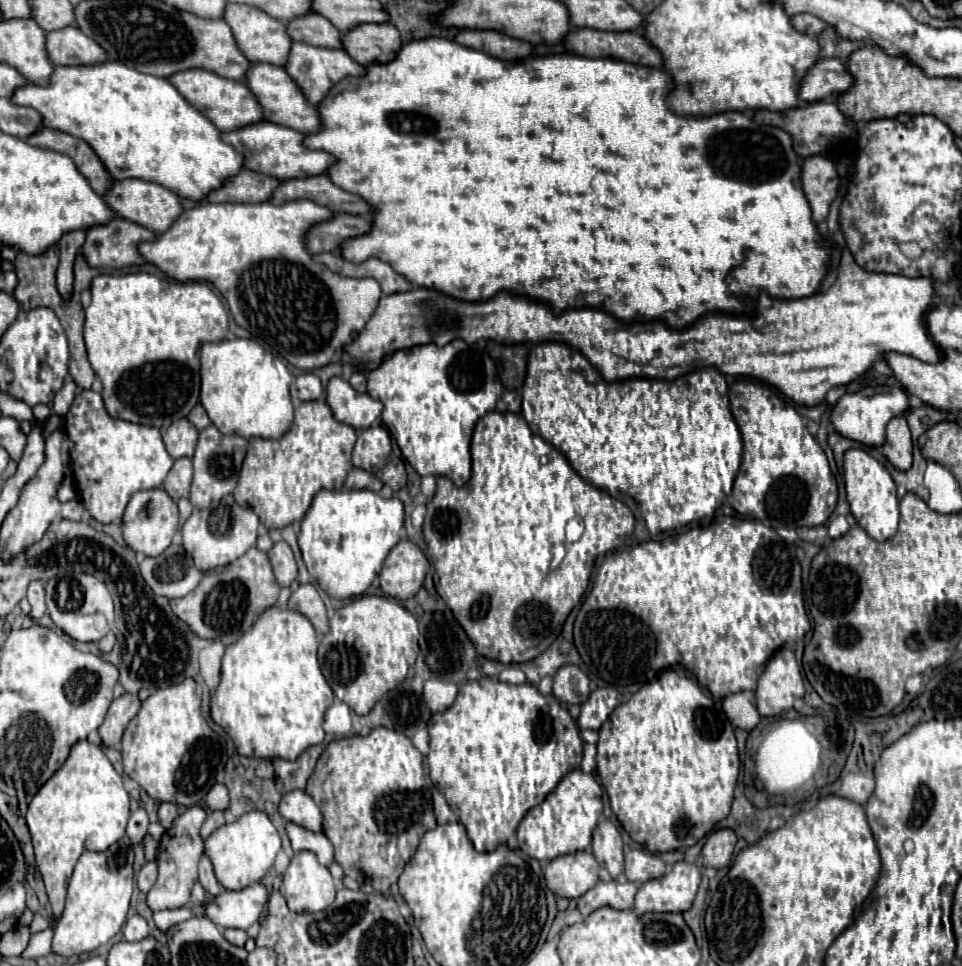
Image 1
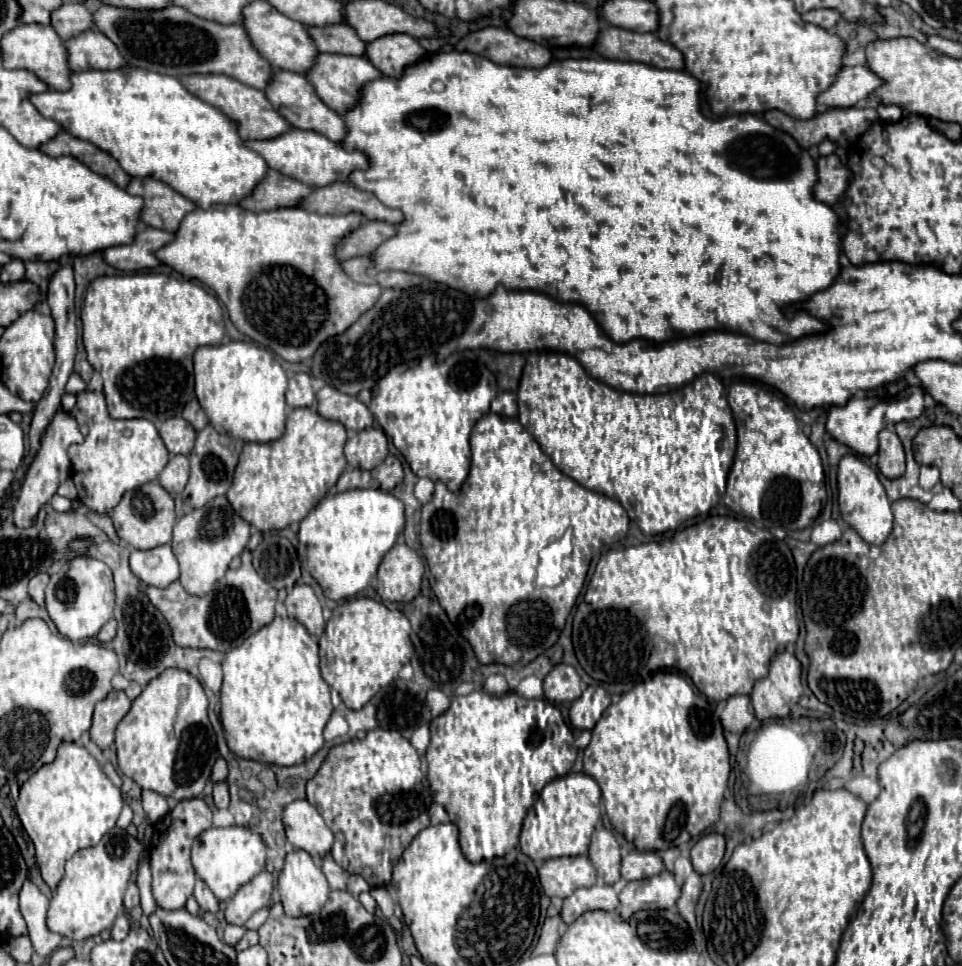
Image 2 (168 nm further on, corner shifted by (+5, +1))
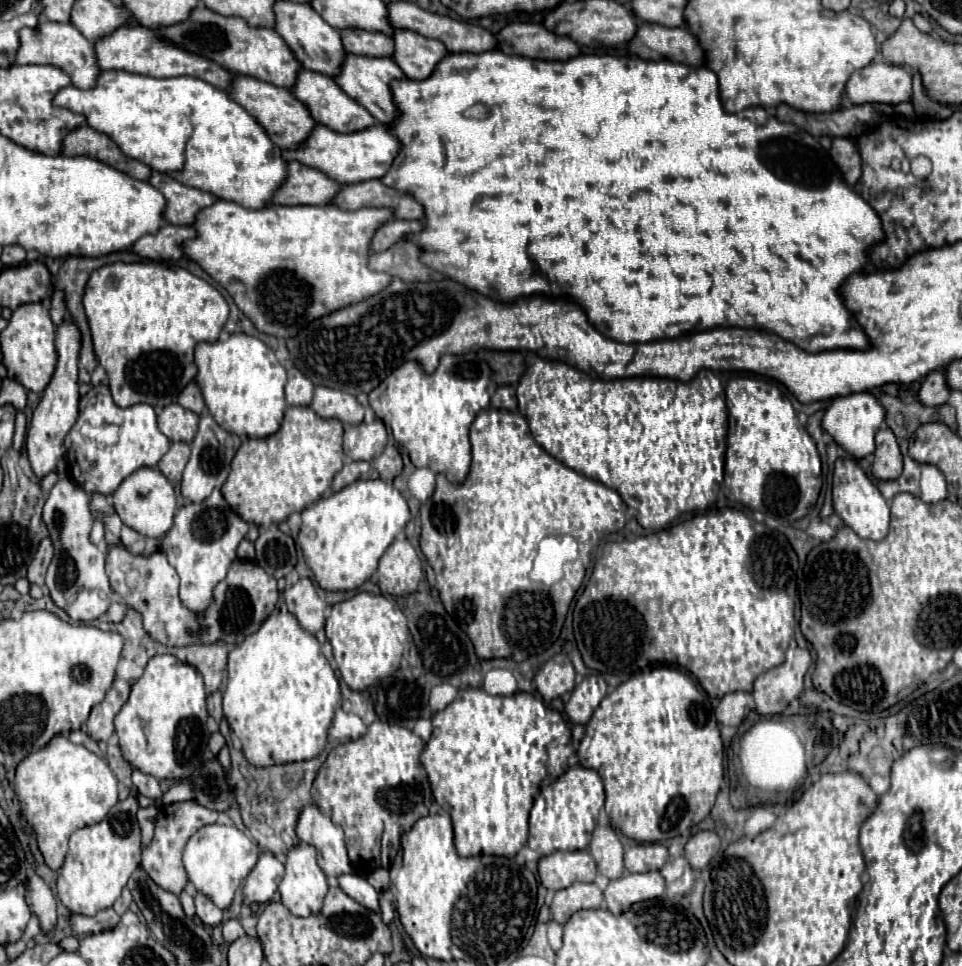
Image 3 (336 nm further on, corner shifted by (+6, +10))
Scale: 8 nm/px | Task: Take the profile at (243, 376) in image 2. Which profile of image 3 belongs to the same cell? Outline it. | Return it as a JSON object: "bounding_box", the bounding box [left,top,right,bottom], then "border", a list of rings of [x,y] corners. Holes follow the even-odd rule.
{"bounding_box":[195,334,287,438],"border":[[[231,334],[225,342],[201,342],[195,348],[195,364],[199,368],[195,382],[221,428],[247,438],[267,438],[279,430],[287,408],[283,394],[287,374],[267,344],[247,334]]]}

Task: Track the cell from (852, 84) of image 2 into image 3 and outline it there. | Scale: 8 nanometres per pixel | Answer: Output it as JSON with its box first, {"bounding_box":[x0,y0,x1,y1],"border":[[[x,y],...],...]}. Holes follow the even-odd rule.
{"bounding_box":[845,62,911,106],"border":[[[873,62],[855,72],[845,88],[845,100],[851,104],[881,102],[895,106],[911,102],[911,94],[911,68],[883,62]]]}

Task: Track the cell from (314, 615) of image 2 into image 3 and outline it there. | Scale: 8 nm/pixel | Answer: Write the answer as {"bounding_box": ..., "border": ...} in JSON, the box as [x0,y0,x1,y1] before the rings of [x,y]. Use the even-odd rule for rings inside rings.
{"bounding_box":[283,578,327,632],"border":[[[301,578],[297,584],[283,592],[285,604],[289,612],[299,620],[305,632],[319,632],[325,626],[325,608],[327,604],[319,598],[313,582],[309,578]]]}

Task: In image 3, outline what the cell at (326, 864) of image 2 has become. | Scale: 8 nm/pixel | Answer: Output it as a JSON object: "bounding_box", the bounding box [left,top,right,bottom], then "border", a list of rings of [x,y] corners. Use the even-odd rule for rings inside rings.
{"bounding_box":[339,874,381,912],"border":[[[343,874],[343,876],[339,876],[339,886],[355,902],[363,904],[365,908],[371,908],[371,912],[381,912],[379,892],[367,882],[367,878],[363,878],[359,874]]]}

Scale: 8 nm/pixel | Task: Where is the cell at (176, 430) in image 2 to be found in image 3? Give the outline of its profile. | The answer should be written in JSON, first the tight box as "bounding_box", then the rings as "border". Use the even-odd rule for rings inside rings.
{"bounding_box":[159,404,199,442],"border":[[[169,404],[159,414],[159,430],[171,442],[191,442],[197,432],[199,416],[191,410],[181,408],[179,404]]]}

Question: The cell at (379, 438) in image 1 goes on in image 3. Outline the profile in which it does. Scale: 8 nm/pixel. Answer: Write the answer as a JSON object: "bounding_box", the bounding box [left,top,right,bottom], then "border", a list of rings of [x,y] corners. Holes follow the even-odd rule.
{"bounding_box":[343,418,387,462],"border":[[[375,418],[371,424],[357,424],[345,430],[343,450],[351,460],[367,460],[373,462],[381,456],[387,444],[387,430],[385,424]]]}

